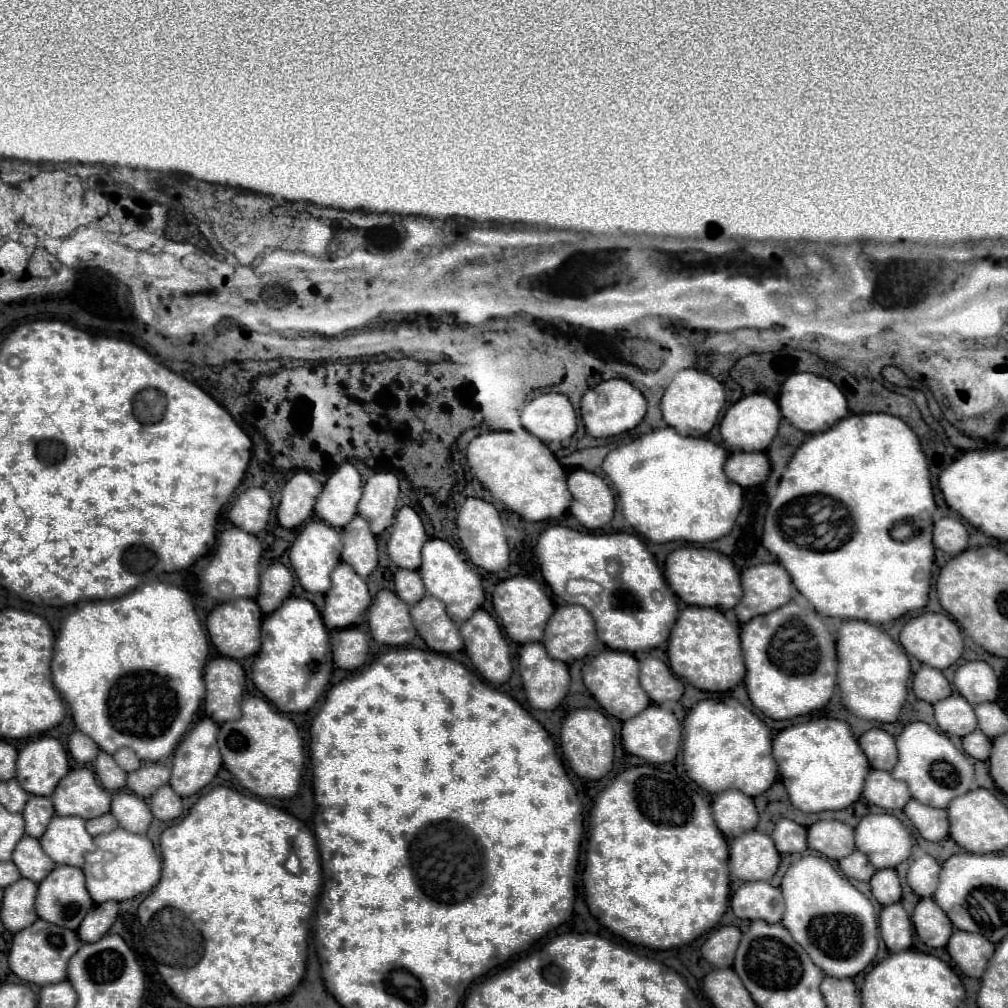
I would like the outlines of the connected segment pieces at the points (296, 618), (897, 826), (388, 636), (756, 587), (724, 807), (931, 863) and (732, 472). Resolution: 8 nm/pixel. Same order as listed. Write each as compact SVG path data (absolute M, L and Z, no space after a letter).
M290 596L262 622L262 648L252 664L252 682L280 712L306 712L324 694L332 674L330 638L310 600Z
M866 814L854 836L856 848L868 856L874 868L896 868L912 850L908 830L892 814Z
M380 590L368 608L368 626L376 642L386 646L404 646L416 636L408 604L390 590Z
M779 561L760 563L741 571L742 600L734 608L740 624L772 612L792 598L792 580Z
M738 790L720 792L712 800L712 814L716 826L726 838L736 838L742 832L754 830L758 822L758 812L754 800Z
M920 856L916 858L908 868L908 886L922 898L932 896L938 886L938 874L940 864L932 856Z
M734 452L728 456L724 472L732 482L740 484L742 488L750 488L766 480L770 462L762 452Z

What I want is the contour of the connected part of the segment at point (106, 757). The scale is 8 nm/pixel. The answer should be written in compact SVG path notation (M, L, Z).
M106 752L98 754L98 758L94 760L94 770L106 790L120 790L126 784L126 772L118 768L114 758Z

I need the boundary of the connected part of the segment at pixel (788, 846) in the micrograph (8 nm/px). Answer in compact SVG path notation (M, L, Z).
M788 818L778 820L778 824L772 832L772 840L780 854L796 854L796 852L804 852L808 848L806 828Z

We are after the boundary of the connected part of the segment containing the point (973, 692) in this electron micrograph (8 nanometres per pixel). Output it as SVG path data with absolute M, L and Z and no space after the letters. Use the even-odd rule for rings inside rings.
M982 660L962 664L956 670L954 686L972 706L994 702L998 694L998 680L994 676L994 670Z

